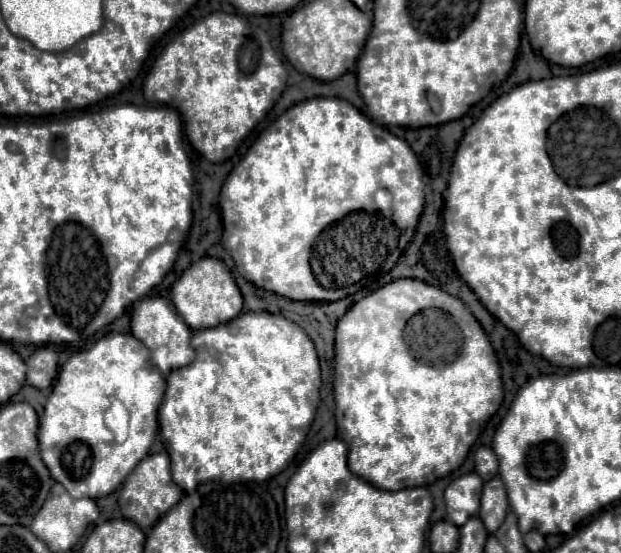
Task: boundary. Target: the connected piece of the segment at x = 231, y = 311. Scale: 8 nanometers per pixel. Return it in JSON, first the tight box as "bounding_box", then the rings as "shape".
{"bounding_box":[171,257,243,329],"shape":[[[215,257],[195,261],[171,287],[171,301],[191,329],[207,329],[231,321],[243,311],[243,297],[225,265]]]}

